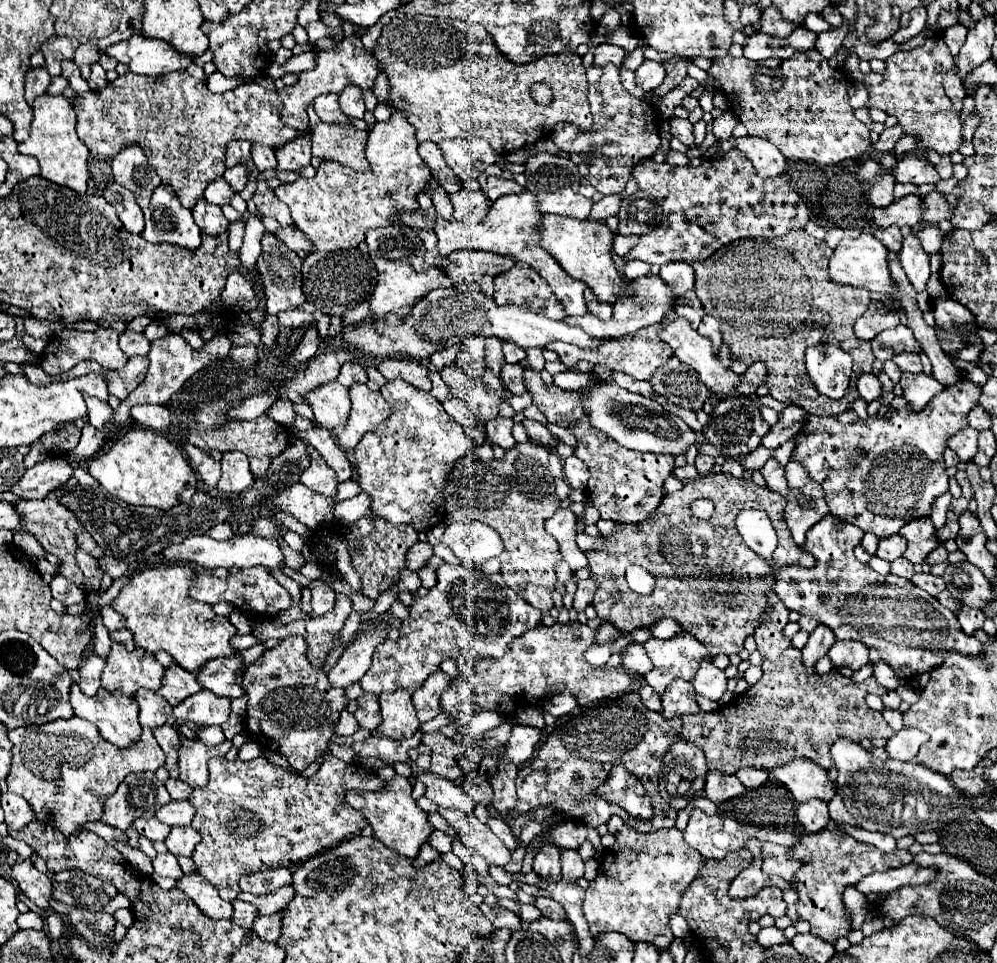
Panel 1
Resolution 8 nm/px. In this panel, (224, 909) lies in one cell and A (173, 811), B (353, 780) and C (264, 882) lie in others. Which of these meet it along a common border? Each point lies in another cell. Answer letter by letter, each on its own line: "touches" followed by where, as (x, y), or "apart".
A: apart
B: touches (213, 887)
C: apart

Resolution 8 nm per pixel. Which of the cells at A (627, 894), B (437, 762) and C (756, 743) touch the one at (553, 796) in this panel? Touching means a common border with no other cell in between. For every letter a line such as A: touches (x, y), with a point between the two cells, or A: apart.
A: touches (663, 828)
B: apart
C: touches (682, 726)

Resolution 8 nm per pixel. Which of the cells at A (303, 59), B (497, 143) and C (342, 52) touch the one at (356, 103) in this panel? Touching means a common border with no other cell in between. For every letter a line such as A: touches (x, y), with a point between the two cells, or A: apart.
A: apart
B: apart
C: touches (354, 86)

